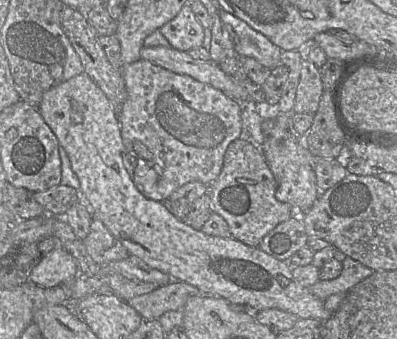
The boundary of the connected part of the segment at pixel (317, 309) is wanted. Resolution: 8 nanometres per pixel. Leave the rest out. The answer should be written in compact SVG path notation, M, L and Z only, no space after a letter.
M85 72L46 91L38 111L69 158L71 168L80 182L81 200L88 206L92 216L105 225L130 255L169 275L172 281L188 283L204 295L219 296L231 305L244 306L251 312L276 308L292 313L299 319L325 322L330 318L332 313L325 308L324 301L314 296L293 277L289 261L278 260L258 247L251 247L233 237L210 236L201 230L195 230L185 221L177 219L163 202L148 199L136 188L123 164L118 115L100 87Z

